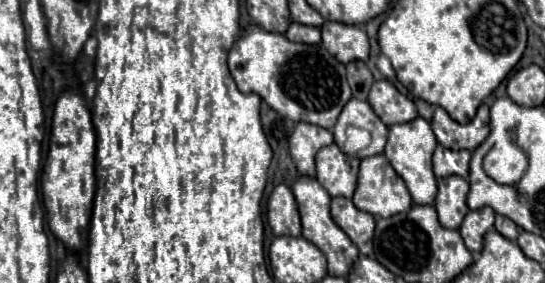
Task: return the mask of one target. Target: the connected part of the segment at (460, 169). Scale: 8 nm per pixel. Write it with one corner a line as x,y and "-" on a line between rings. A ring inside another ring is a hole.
437,146
435,154
433,154
433,172
437,178
447,178
453,174
467,178
470,159
471,152
469,150
453,151
443,148
443,146

